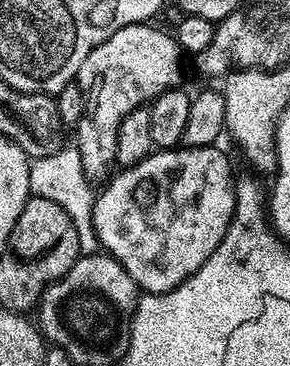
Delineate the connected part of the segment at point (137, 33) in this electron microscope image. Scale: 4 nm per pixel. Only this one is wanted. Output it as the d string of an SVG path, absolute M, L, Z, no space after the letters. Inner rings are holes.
M151 23L126 26L110 38L106 38L106 42L102 42L94 50L90 50L86 62L82 62L78 83L84 89L87 100L83 116L80 117L78 127L75 129L77 132L74 147L80 151L82 170L86 170L86 178L90 181L104 182L109 179L116 159L116 131L121 122L136 108L151 105L152 101L157 100L166 90L181 87L182 49L171 31L163 32L160 28L152 27Z

